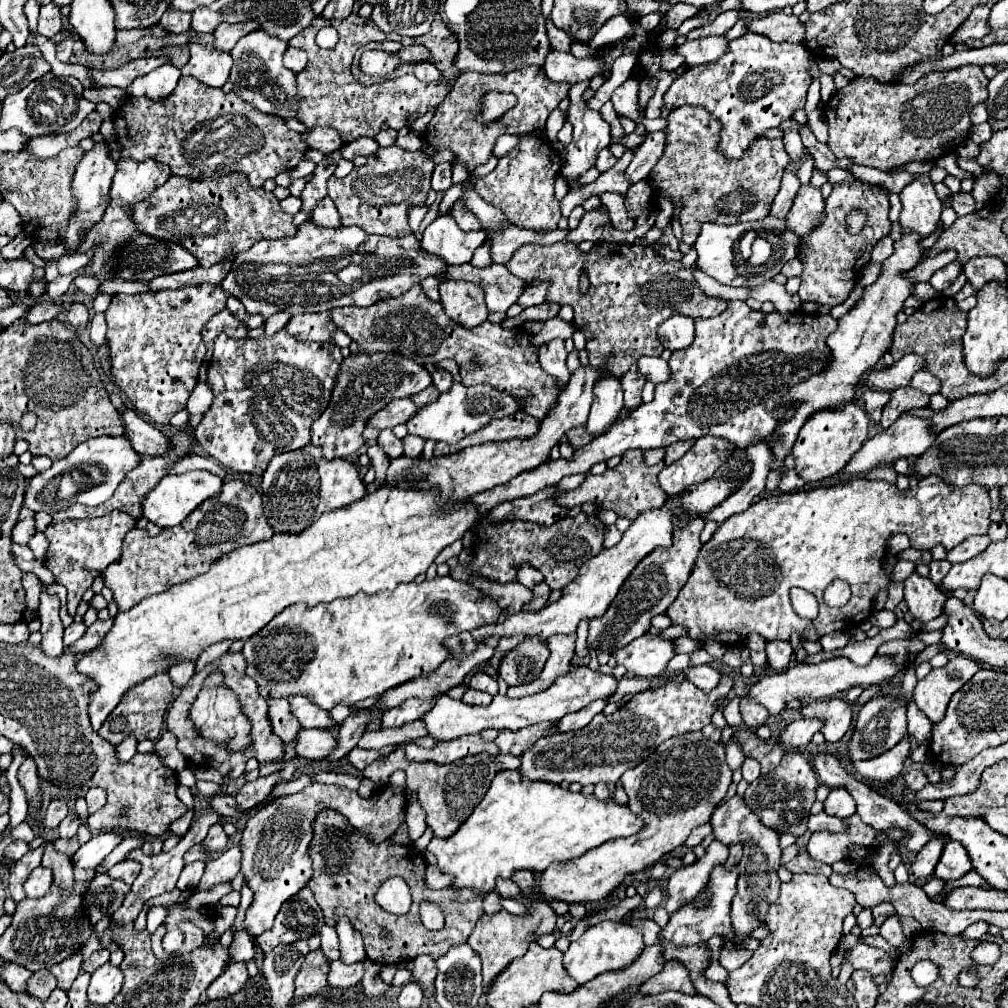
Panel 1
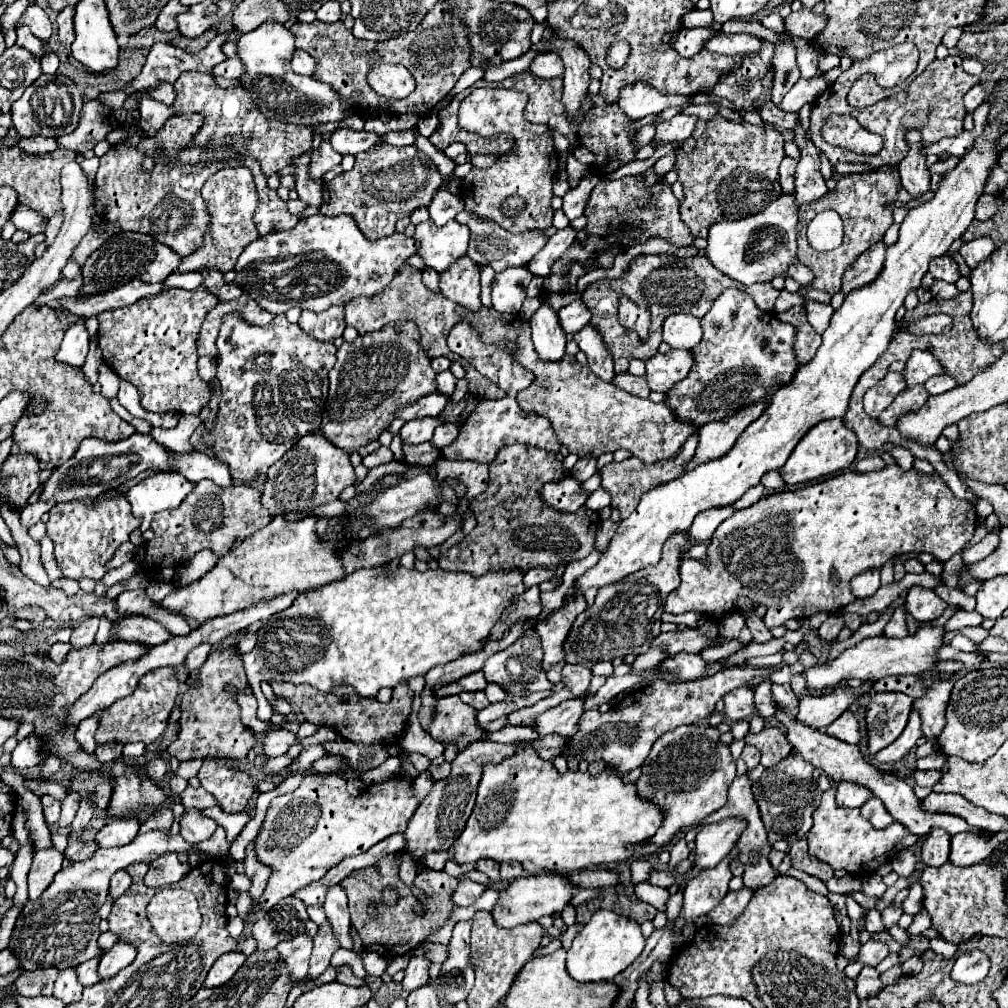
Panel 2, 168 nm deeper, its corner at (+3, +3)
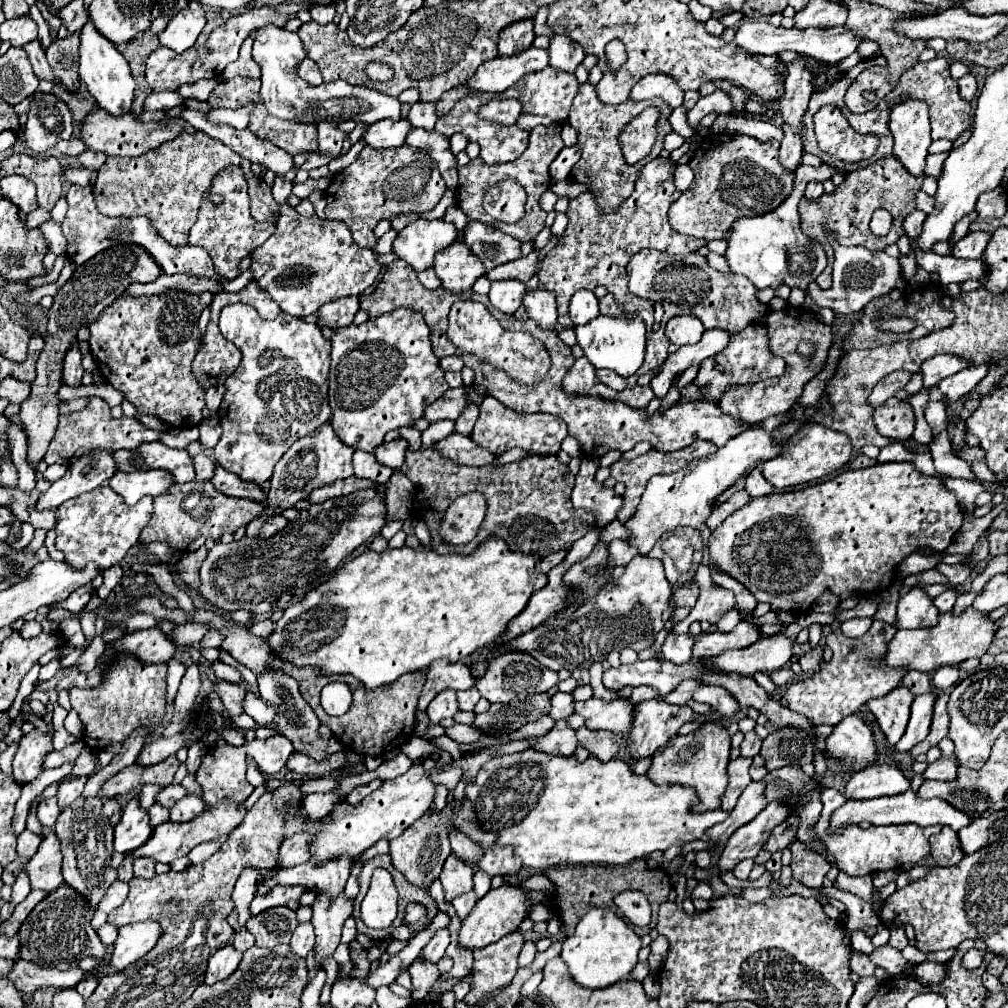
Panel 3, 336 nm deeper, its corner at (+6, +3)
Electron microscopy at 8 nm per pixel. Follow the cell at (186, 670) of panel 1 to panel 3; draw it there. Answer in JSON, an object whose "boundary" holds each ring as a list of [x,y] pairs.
{"boundary":[[[210,630],[202,640],[200,640],[200,646],[202,648],[218,648],[222,644],[222,636],[216,632],[216,630]]]}

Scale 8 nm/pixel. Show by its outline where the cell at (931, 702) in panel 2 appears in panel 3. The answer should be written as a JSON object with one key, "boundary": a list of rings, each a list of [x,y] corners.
{"boundary":[[[940,694],[934,702],[934,716],[932,716],[932,726],[930,726],[930,734],[916,744],[910,754],[918,756],[918,754],[926,754],[928,748],[936,746],[942,738],[946,738],[948,734],[948,712],[946,712],[946,704],[948,704],[948,694]]]}

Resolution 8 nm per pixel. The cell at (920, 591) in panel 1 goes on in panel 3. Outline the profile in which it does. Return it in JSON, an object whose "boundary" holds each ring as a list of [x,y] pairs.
{"boundary":[[[912,588],[898,602],[896,628],[930,628],[938,622],[938,608],[922,588]]]}

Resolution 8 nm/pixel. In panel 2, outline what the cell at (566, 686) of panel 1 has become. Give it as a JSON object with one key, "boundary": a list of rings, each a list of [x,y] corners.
{"boundary":[[[567,664],[563,668],[563,684],[565,688],[569,688],[571,692],[575,692],[577,696],[583,694],[587,688],[589,688],[589,682],[591,682],[591,670],[585,670],[583,666],[571,666]]]}

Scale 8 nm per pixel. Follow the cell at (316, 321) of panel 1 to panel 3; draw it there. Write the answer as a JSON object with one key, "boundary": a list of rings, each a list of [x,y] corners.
{"boundary":[[[346,296],[338,298],[336,302],[328,302],[322,306],[316,316],[318,316],[318,326],[320,328],[346,328],[352,324],[354,314],[358,312],[358,296]]]}

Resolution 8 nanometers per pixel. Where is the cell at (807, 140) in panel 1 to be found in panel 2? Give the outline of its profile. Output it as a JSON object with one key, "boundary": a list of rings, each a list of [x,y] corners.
{"boundary":[[[763,102],[759,108],[757,108],[759,116],[763,118],[763,122],[771,122],[771,124],[777,124],[777,126],[783,126],[783,128],[793,128],[795,124],[795,114],[789,114],[789,112],[783,112],[779,110],[775,104],[771,102]]]}

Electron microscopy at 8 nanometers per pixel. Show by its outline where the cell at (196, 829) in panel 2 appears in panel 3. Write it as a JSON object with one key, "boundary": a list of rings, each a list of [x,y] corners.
{"boundary":[[[188,794],[188,796],[184,796],[184,798],[170,810],[170,820],[174,820],[174,822],[194,820],[196,814],[202,814],[204,808],[206,808],[206,804],[204,804],[198,796]]]}

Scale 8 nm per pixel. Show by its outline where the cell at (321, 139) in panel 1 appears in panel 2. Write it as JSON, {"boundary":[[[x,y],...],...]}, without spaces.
{"boundary":[[[339,128],[337,132],[331,134],[331,142],[333,142],[333,148],[339,152],[339,154],[359,154],[359,152],[365,152],[369,150],[371,146],[379,144],[381,142],[381,134],[377,132],[355,132],[355,130],[349,130],[349,128]]]}

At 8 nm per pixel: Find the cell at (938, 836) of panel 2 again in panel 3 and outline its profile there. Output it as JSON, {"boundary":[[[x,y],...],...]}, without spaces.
{"boundary":[[[944,826],[940,834],[930,838],[930,846],[932,846],[930,858],[938,866],[954,866],[964,858],[962,848],[958,844],[958,834],[954,830],[950,830],[948,826]]]}

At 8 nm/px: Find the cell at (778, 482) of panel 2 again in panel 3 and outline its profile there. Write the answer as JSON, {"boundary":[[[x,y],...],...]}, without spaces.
{"boundary":[[[754,468],[748,478],[746,478],[746,490],[752,498],[758,498],[758,496],[766,496],[766,494],[772,494],[774,492],[774,486],[762,476],[762,470],[760,468]]]}

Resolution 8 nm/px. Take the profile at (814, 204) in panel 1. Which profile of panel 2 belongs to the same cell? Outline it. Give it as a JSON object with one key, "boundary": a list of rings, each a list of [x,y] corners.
{"boundary":[[[799,118],[793,132],[795,132],[795,144],[801,150],[801,160],[797,164],[797,174],[795,174],[795,198],[797,198],[797,204],[801,206],[825,196],[827,186],[825,186],[825,178],[819,172],[819,166],[821,166],[819,150],[807,138],[807,132],[801,126]]]}

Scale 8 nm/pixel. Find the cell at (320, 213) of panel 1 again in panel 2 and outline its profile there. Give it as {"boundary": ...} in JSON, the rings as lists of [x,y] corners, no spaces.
{"boundary":[[[305,152],[297,158],[291,158],[291,166],[295,166],[293,178],[295,178],[295,190],[299,194],[301,200],[305,200],[309,206],[319,208],[323,204],[323,184],[311,180],[309,176],[309,162],[311,162],[311,154]]]}

